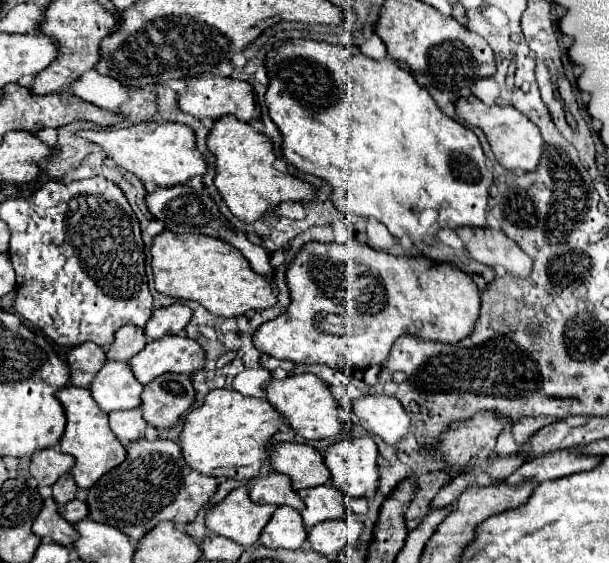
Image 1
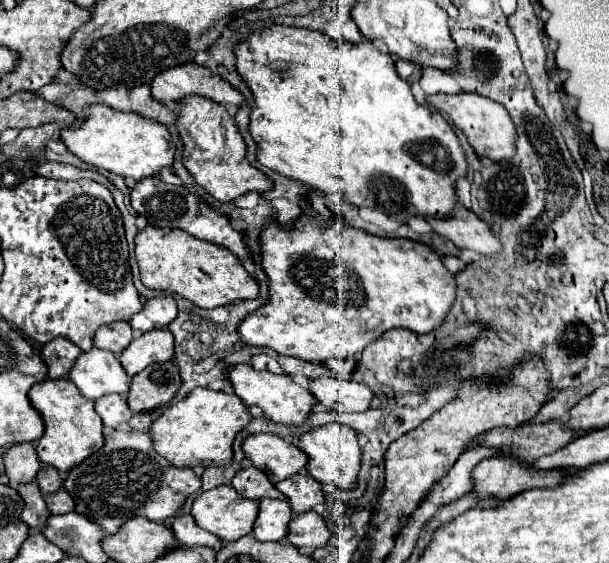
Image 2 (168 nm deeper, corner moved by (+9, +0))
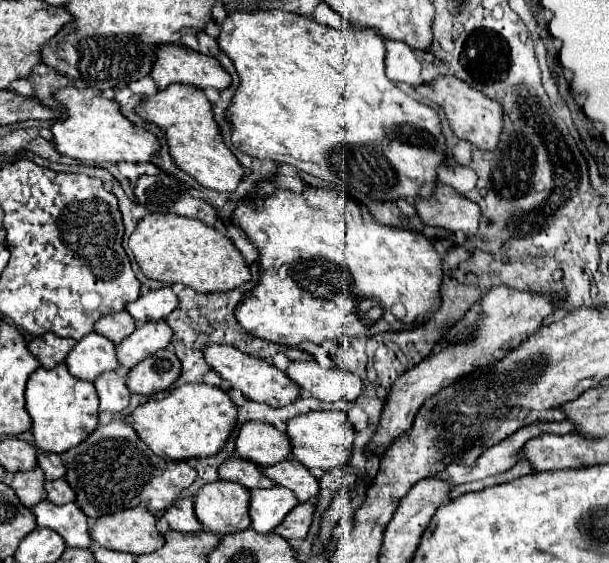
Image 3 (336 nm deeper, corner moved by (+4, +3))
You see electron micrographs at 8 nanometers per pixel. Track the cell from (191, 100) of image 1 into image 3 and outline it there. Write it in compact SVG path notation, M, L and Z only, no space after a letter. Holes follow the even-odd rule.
M182 44L162 46L152 66L150 76L158 88L166 88L174 82L192 84L196 88L224 90L230 86L230 74L220 68L220 62L212 56L194 52Z

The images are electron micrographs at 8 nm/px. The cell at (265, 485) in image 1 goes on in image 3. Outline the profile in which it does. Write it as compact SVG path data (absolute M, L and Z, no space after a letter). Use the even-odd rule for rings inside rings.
M228 458L218 466L218 476L222 480L234 480L246 488L272 488L274 482L266 478L260 468L244 458Z

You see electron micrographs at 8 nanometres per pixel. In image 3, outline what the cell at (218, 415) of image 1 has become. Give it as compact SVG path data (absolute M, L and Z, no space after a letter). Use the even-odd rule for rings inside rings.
M184 384L174 390L170 390L164 398L158 400L148 400L140 404L132 412L132 428L138 434L138 438L158 456L166 456L170 460L188 460L188 458L204 458L216 454L230 432L236 426L236 404L230 400L226 392L222 392L218 386L208 386L208 384Z

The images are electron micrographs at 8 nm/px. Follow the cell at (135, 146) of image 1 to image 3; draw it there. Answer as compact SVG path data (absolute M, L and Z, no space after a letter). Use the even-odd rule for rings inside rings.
M66 86L54 94L58 102L66 106L68 116L64 120L58 120L52 130L52 146L68 156L76 158L80 162L150 162L150 156L160 148L158 138L150 134L148 130L134 126L130 120L126 120L120 112L120 106L114 100L104 100L102 96L94 94L92 88L76 88Z

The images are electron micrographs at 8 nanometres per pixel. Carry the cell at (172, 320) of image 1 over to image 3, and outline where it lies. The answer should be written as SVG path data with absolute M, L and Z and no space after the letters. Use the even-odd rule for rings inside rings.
M170 286L150 290L142 294L138 300L128 302L126 310L132 314L136 322L150 322L150 320L164 320L174 308L178 306L178 298Z

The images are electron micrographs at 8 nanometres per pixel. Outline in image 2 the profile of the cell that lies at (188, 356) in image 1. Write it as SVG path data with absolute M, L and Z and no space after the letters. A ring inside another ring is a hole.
M155 329L143 333L131 341L131 345L121 353L119 361L125 367L129 377L141 373L141 369L149 367L151 363L165 363L175 357L173 335L169 329Z

